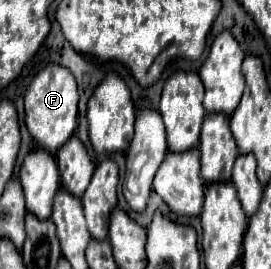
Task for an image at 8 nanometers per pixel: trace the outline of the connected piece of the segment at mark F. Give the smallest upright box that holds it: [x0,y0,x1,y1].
[25,64,77,154]

